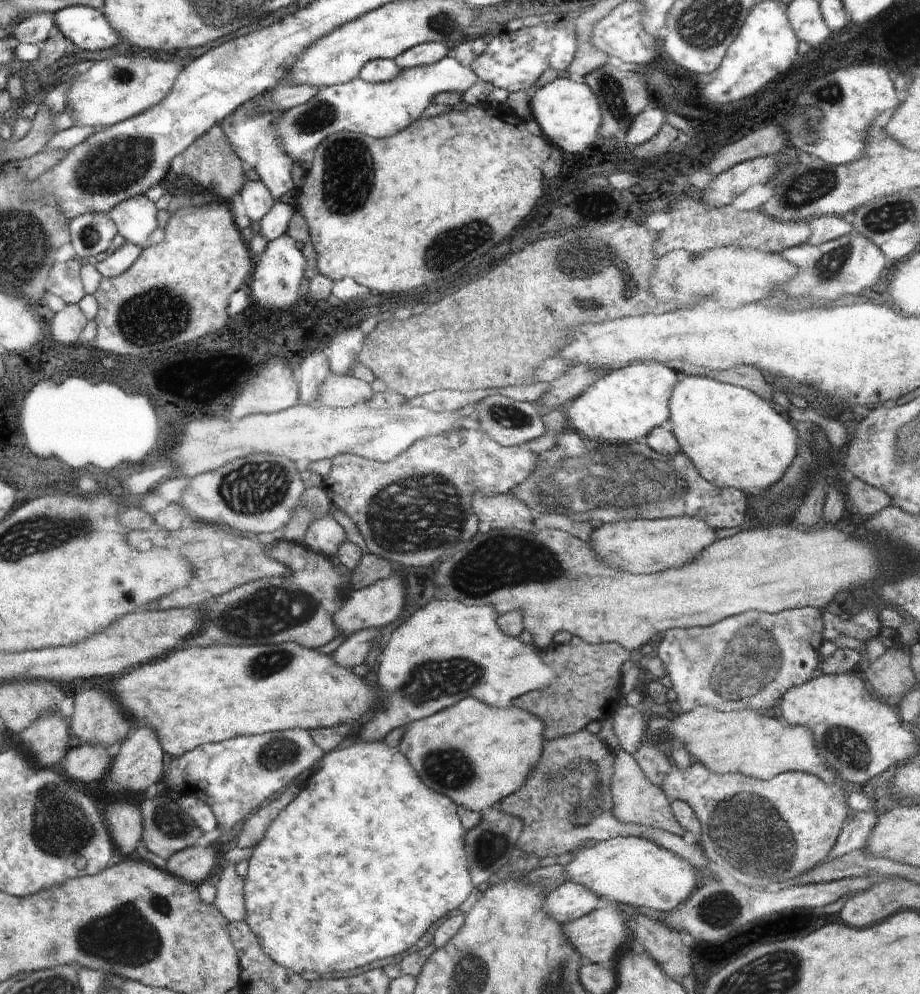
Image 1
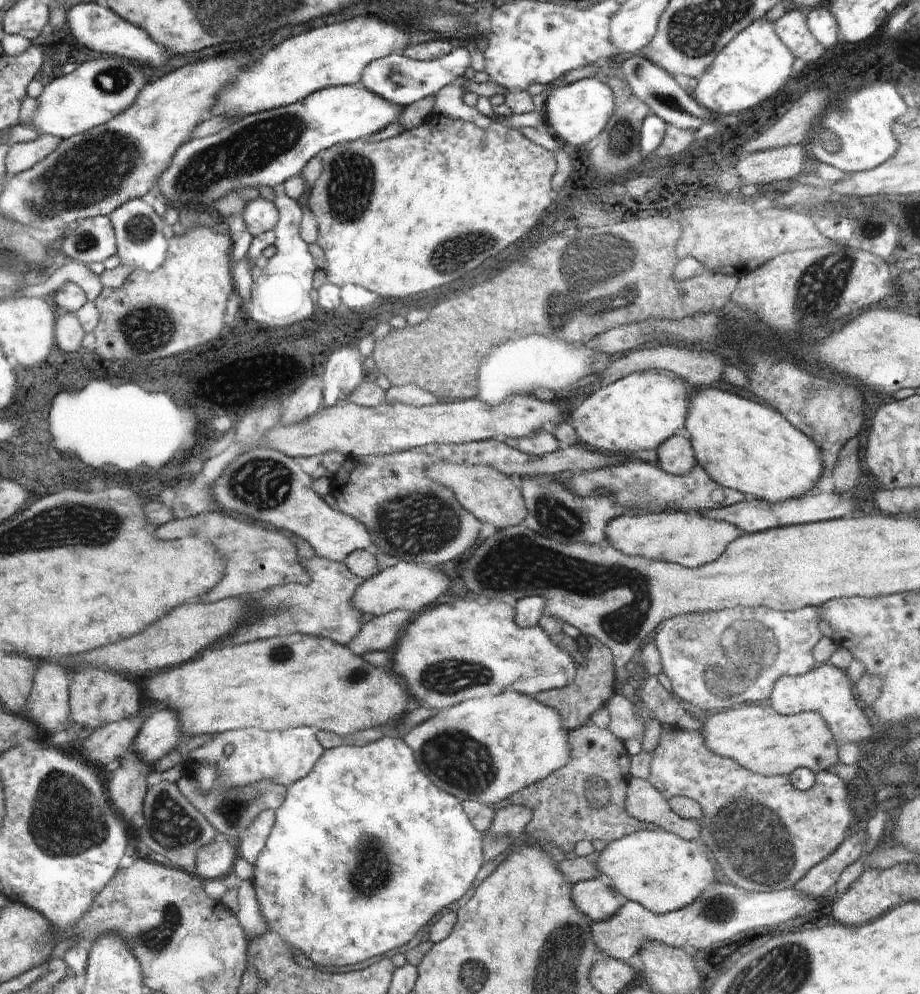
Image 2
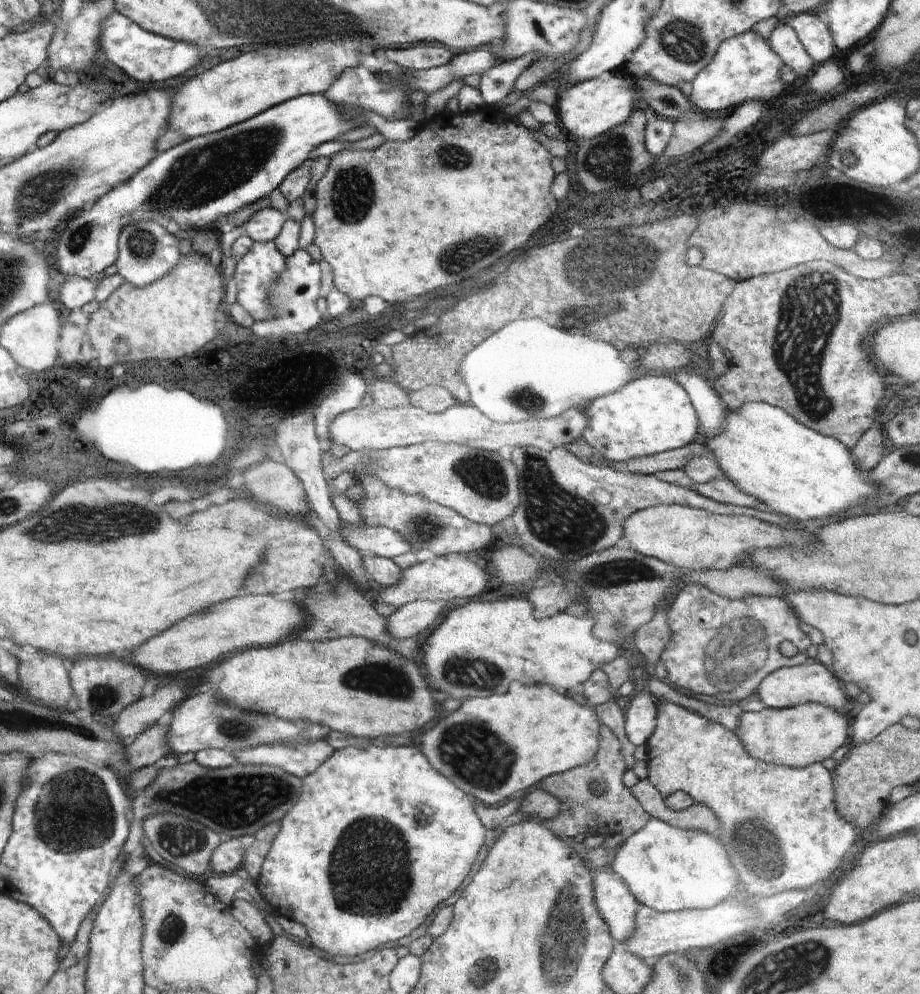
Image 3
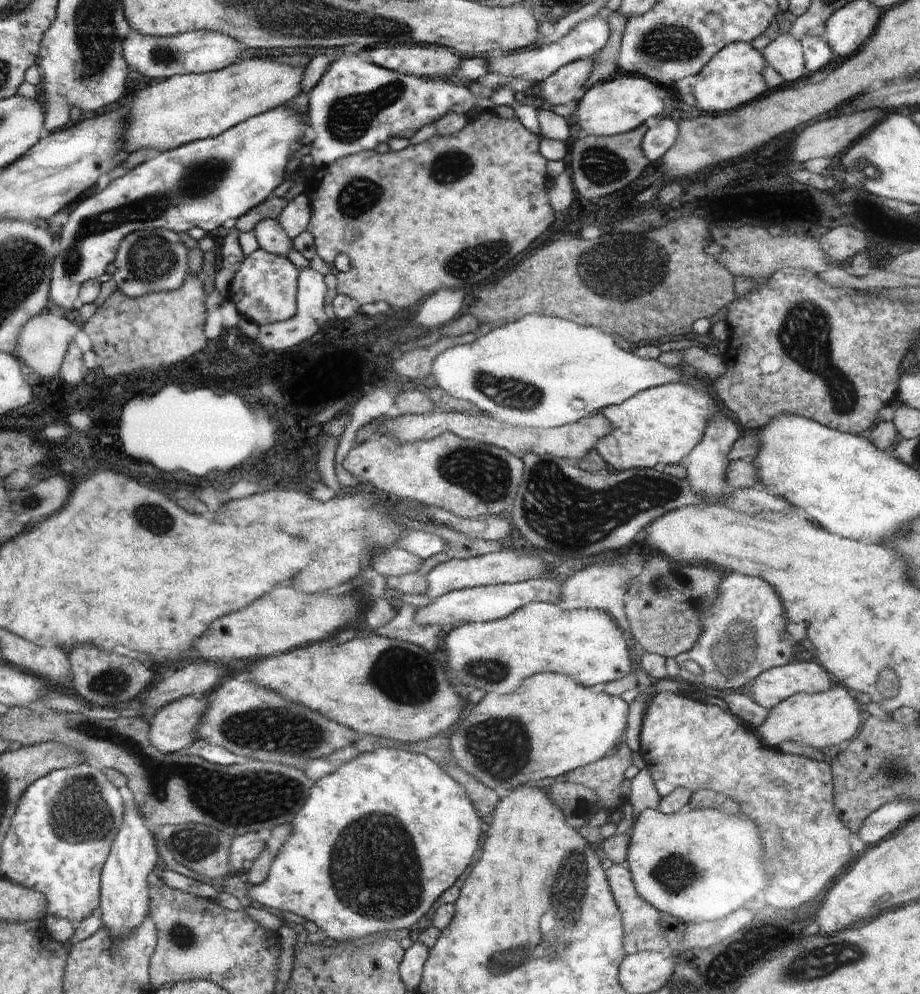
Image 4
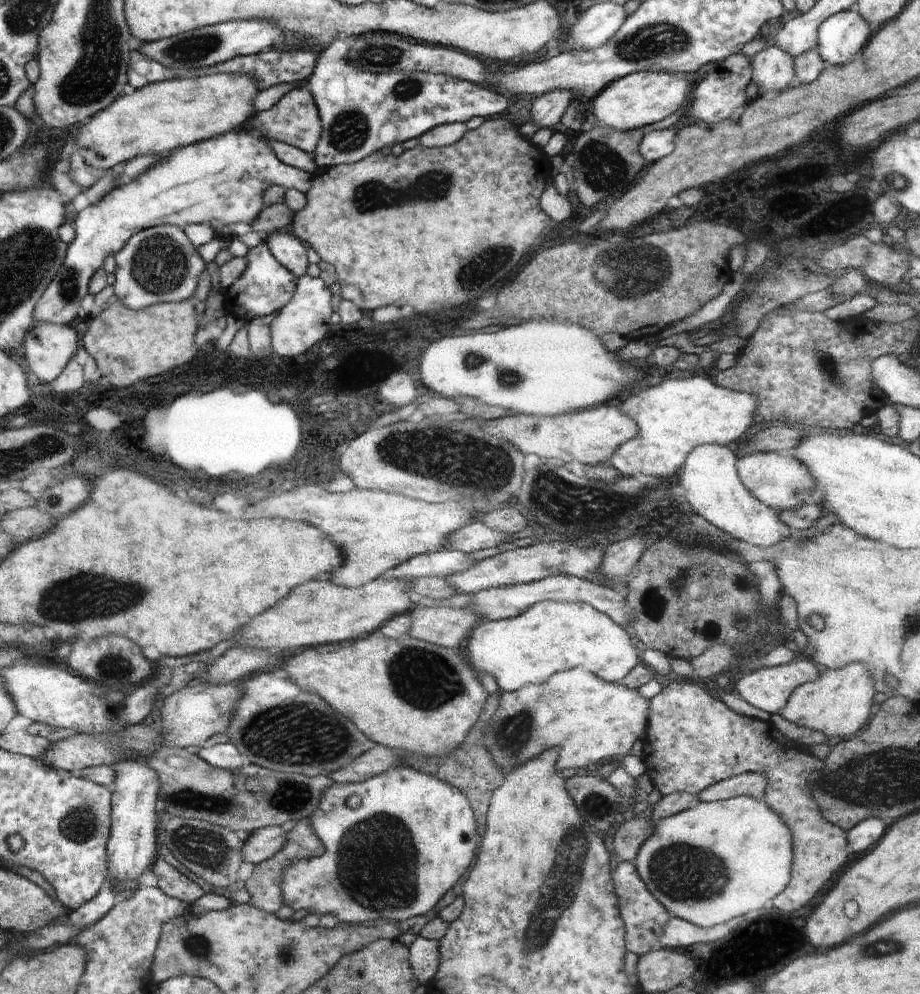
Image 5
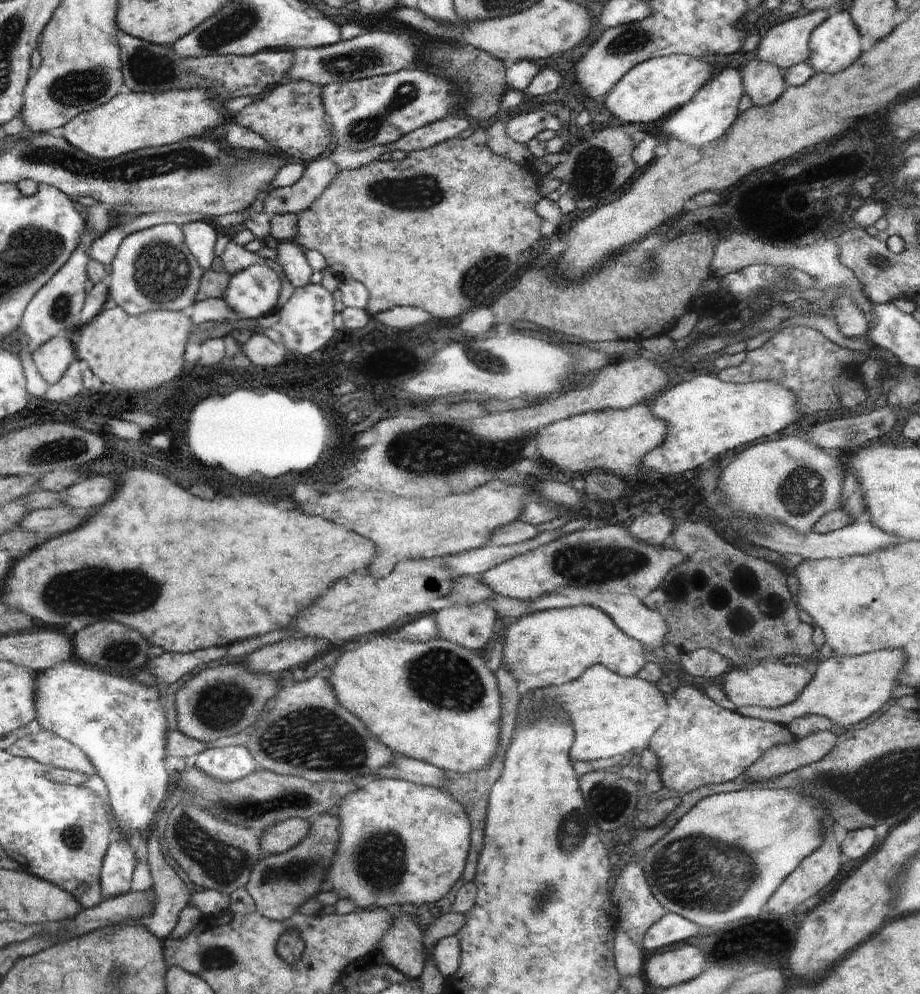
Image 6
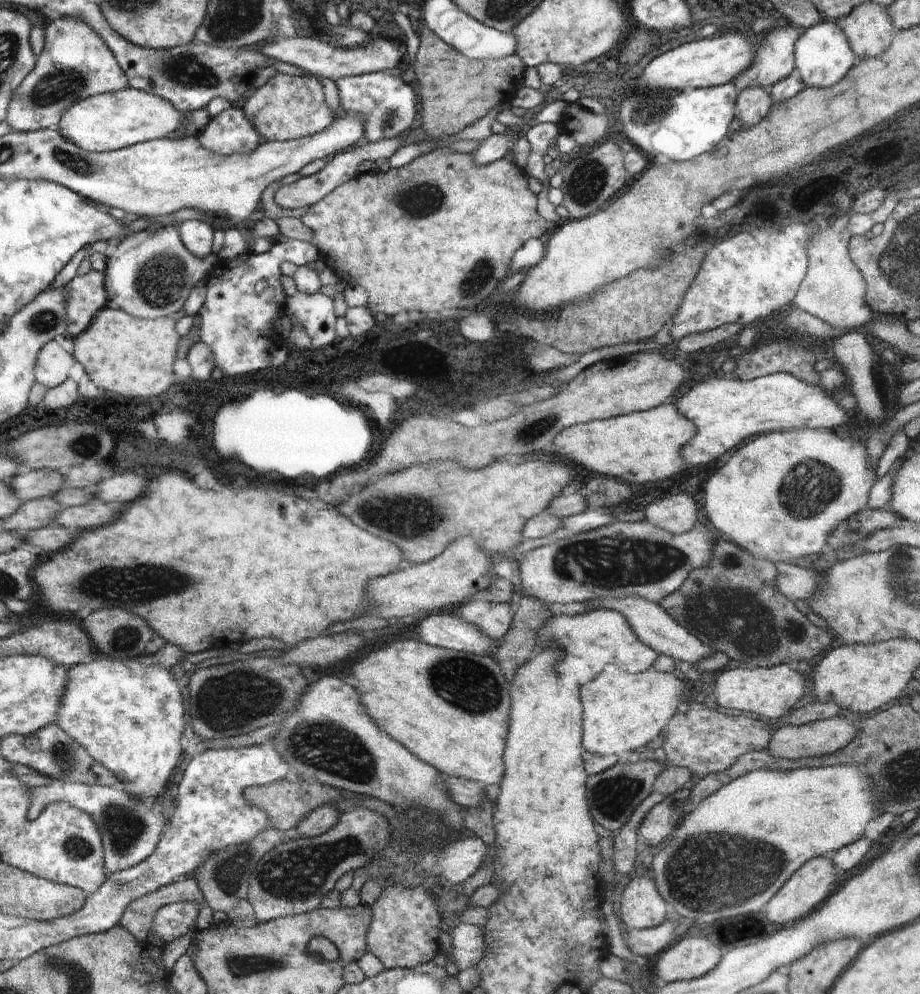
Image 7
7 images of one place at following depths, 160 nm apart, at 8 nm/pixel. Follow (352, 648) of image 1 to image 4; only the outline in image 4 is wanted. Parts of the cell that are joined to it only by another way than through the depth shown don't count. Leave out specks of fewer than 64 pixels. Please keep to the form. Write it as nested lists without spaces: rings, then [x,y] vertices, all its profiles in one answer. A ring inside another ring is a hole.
[[[536,578],[519,583],[458,589],[436,597],[434,602],[427,606],[418,607],[414,618],[420,626],[440,625],[441,627],[448,626],[448,624],[458,626],[459,624],[462,624],[462,622],[468,621],[493,621],[512,614],[517,608],[520,608],[529,602],[542,601],[558,605],[562,583],[563,582],[560,580],[542,580]]]

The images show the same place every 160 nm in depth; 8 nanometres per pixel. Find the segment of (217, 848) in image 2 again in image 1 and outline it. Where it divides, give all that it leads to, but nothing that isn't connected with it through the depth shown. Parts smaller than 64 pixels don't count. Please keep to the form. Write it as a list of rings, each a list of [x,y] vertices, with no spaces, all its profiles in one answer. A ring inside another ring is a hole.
[[[192,845],[171,854],[164,869],[186,883],[198,886],[209,877],[212,869],[220,861],[223,861],[220,852],[214,850],[212,846]]]

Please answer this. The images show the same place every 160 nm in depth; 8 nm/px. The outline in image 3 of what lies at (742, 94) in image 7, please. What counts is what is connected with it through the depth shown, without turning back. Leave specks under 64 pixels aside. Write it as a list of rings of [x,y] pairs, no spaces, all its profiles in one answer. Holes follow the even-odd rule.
[[[788,20],[781,21],[767,40],[774,52],[782,57],[784,64],[797,72],[797,76],[810,75],[816,67]]]

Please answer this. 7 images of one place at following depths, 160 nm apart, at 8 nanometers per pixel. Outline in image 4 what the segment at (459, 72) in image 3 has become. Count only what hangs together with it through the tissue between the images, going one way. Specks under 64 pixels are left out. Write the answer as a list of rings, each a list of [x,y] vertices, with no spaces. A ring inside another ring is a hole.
[[[608,12],[598,14],[596,17],[589,18],[580,24],[577,24],[566,36],[563,36],[560,40],[550,43],[542,44],[532,50],[522,50],[516,51],[515,53],[508,54],[498,54],[498,56],[489,55],[486,57],[488,65],[488,73],[498,73],[505,77],[524,77],[531,83],[533,81],[543,81],[548,78],[548,75],[555,73],[562,66],[567,65],[569,62],[574,62],[575,60],[580,60],[586,58],[587,56],[593,55],[595,52],[600,52],[604,48],[606,42],[608,42],[608,37],[610,36],[611,26],[608,21]]]

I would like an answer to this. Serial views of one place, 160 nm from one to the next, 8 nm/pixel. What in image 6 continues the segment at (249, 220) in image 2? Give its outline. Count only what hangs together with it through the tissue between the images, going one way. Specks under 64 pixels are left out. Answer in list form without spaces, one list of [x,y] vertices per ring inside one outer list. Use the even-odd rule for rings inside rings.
[[[294,240],[277,244],[277,260],[284,268],[285,275],[295,287],[303,287],[311,282],[312,268],[306,260],[305,250]]]

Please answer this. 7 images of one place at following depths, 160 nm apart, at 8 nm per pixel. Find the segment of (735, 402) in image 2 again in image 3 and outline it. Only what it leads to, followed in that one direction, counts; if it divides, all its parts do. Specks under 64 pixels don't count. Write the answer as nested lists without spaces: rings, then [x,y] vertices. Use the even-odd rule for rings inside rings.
[[[749,402],[744,403],[740,408],[737,408],[737,411],[726,410],[725,425],[721,430],[721,434],[718,433],[717,435],[710,437],[704,443],[708,446],[714,458],[717,460],[723,474],[742,492],[753,496],[756,500],[759,500],[759,502],[764,503],[766,506],[770,506],[772,510],[790,516],[794,521],[802,521],[803,523],[812,521],[818,522],[819,526],[824,526],[824,524],[828,524],[828,522],[861,512],[856,512],[856,508],[861,508],[864,503],[867,503],[867,500],[870,497],[874,498],[876,496],[875,492],[877,491],[877,485],[872,483],[871,479],[867,479],[865,477],[866,475],[857,468],[857,465],[853,461],[851,450],[847,449],[842,441],[839,441],[834,437],[827,437],[822,433],[817,433],[815,430],[809,429],[800,421],[794,420],[794,418],[792,418],[785,410],[769,405],[768,403]]]

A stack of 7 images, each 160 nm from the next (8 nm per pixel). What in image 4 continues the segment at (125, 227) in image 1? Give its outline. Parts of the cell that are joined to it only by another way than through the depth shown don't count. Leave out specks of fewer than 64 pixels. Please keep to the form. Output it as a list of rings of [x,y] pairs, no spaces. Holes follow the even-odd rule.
[[[144,229],[131,232],[118,247],[117,258],[113,262],[116,271],[112,275],[118,290],[129,297],[141,297],[151,292],[173,291],[179,289],[190,274],[188,250],[182,244],[179,234],[168,229]]]

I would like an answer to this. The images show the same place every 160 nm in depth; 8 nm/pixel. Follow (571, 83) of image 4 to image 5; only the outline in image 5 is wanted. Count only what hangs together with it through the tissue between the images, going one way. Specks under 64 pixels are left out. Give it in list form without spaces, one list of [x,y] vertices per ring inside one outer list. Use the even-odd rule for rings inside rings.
[[[558,89],[537,96],[529,111],[529,115],[533,120],[532,124],[539,129],[560,127],[560,120],[574,96],[575,94],[571,93],[570,90]]]

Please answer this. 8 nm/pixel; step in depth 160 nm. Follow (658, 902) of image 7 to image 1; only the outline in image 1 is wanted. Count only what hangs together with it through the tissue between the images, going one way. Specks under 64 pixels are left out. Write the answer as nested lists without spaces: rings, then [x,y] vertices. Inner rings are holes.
[[[566,881],[545,896],[545,911],[560,923],[567,925],[586,916],[601,900],[590,889],[578,883]]]

